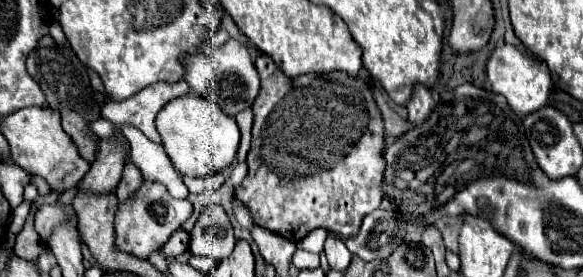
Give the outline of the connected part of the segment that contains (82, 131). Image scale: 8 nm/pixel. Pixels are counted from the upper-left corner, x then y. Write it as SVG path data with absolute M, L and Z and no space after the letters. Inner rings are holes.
M47 34L47 36L39 38L35 50L31 50L31 54L27 56L27 72L41 86L41 90L47 96L47 100L51 102L51 106L53 106L53 100L57 102L57 108L59 108L61 120L63 120L63 130L73 138L73 142L79 148L79 154L89 164L93 164L95 154L99 150L99 136L93 134L91 122L101 118L101 106L93 98L93 88L89 84L89 74L87 74L87 68L83 66L83 62L79 62L79 58L75 56L75 52L71 48L55 44L51 34Z

